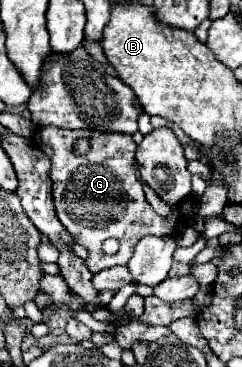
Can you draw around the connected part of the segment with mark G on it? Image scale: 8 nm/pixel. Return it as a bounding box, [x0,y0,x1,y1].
[33,127,187,275]

